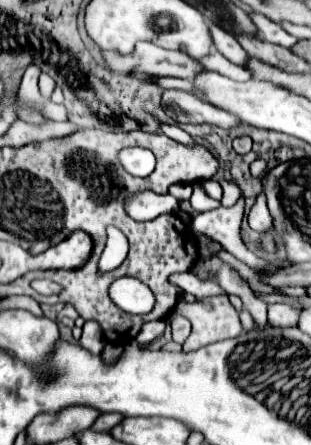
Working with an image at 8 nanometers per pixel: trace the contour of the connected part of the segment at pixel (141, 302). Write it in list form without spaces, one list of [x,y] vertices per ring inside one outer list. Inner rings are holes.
[[[120,277],[110,285],[108,293],[112,303],[128,313],[148,313],[154,307],[154,293],[140,279]]]

